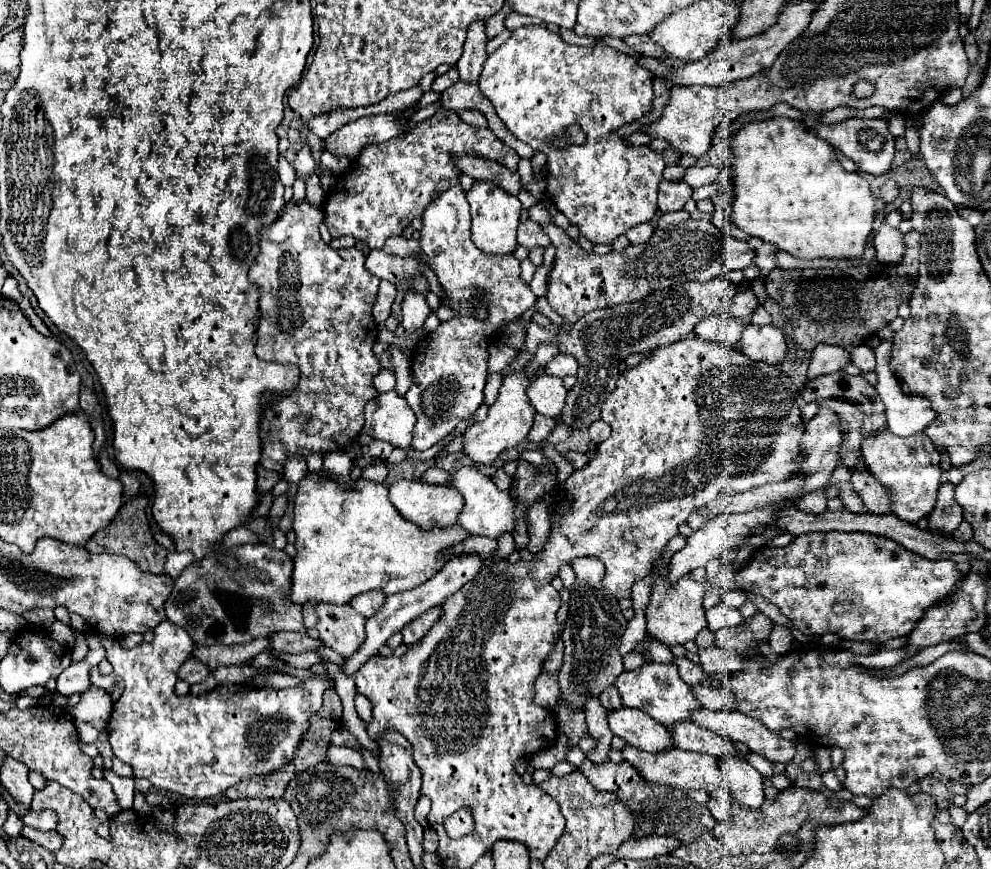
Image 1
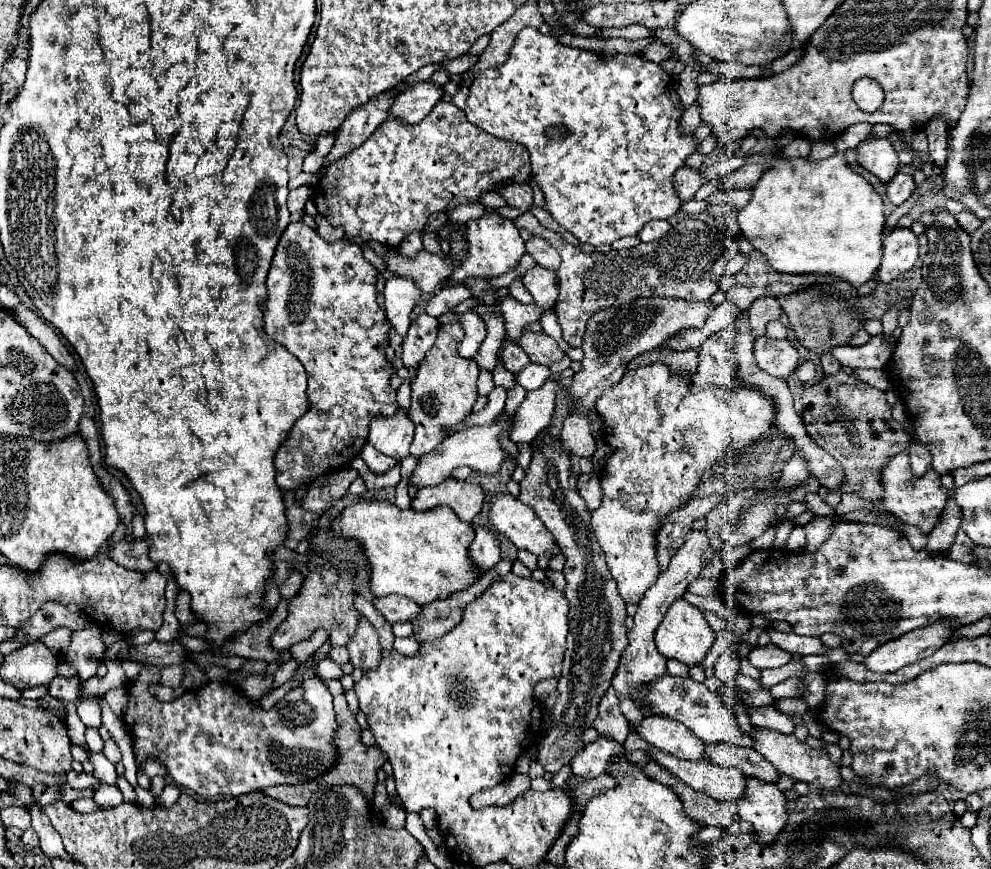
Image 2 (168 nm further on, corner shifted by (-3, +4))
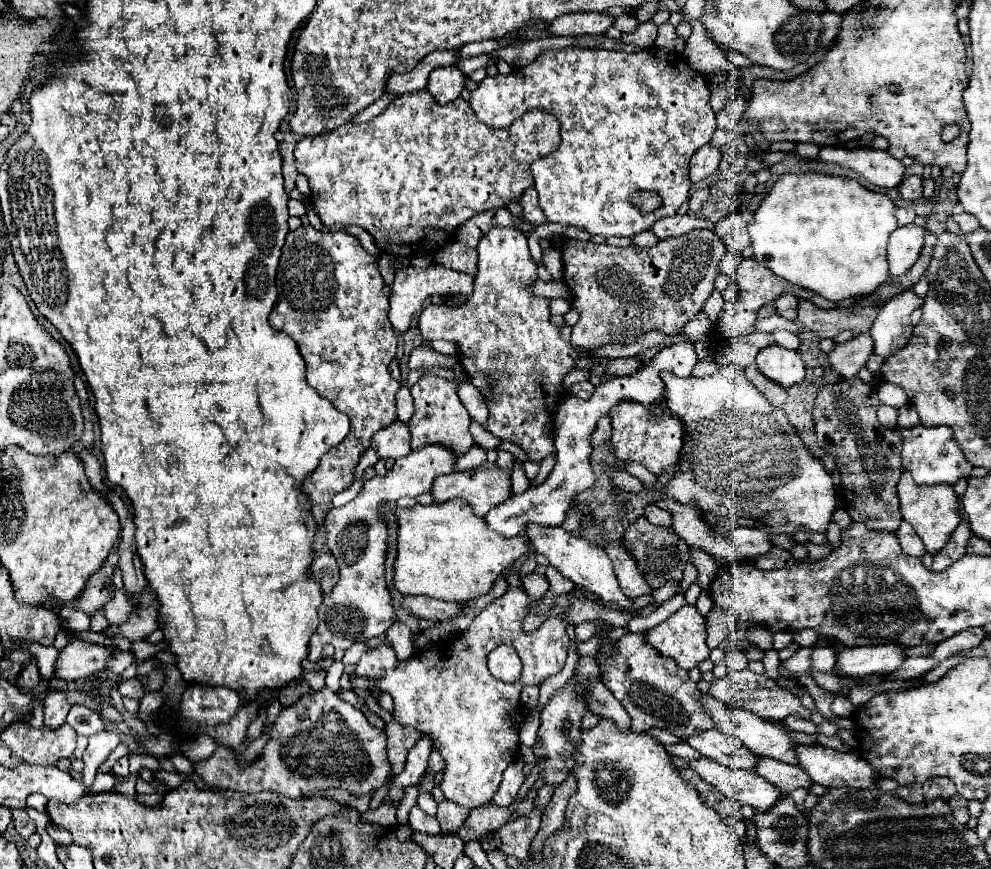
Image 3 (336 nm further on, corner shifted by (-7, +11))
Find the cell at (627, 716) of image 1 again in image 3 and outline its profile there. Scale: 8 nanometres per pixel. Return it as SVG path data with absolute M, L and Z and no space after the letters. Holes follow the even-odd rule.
M717 730L695 732L689 738L689 744L699 750L705 758L711 758L727 768L757 772L757 756L749 748L745 748L745 744L735 736L727 736Z

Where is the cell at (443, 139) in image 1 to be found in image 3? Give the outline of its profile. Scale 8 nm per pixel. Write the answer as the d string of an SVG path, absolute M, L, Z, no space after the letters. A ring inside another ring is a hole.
M419 90L419 92L411 92L411 94L401 94L397 96L379 116L375 116L369 122L363 124L347 124L345 128L337 128L337 132L331 132L329 136L313 136L313 138L303 138L297 142L295 146L295 166L297 172L303 174L309 180L311 186L311 204L313 210L317 212L317 216L321 218L325 228L333 228L333 226L347 226L347 224L355 224L361 226L363 230L367 230L375 244L381 248L381 252L389 254L389 256L397 256L397 258L413 258L413 256L425 256L425 254L433 254L435 250L443 248L445 242L453 240L453 236L457 234L459 226L463 222L467 222L469 218L491 210L491 208L507 208L511 202L519 202L519 198L525 194L527 188L533 186L533 176L529 166L537 160L547 156L549 152L553 152L557 146L561 144L561 136L559 136L559 122L557 118L547 112L547 110L531 110L525 112L519 120L515 120L511 124L511 128L491 128L487 124L483 124L471 104L463 98L457 98L449 104L439 104L433 96L429 96L427 90Z

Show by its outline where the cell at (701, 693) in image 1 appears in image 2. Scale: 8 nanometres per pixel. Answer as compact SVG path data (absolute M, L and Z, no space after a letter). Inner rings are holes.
M747 707L747 713L749 713L749 719L751 723L757 727L769 727L769 729L775 729L775 731L781 731L781 733L793 733L795 725L793 721L779 713L775 707Z

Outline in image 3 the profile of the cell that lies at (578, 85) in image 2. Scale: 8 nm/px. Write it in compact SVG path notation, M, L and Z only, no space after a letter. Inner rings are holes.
M563 48L547 50L529 66L517 68L509 76L487 76L475 92L471 106L477 118L491 128L503 128L521 118L527 110L545 108L561 122L561 146L549 156L531 164L539 204L549 222L563 226L579 226L589 234L627 236L651 230L663 216L673 216L687 202L691 180L689 160L715 132L715 112L709 106L709 86L701 72L693 70L683 58L661 48L621 52L621 50L587 50ZM637 190L655 190L663 196L663 206L657 212L641 214L631 204L631 194Z

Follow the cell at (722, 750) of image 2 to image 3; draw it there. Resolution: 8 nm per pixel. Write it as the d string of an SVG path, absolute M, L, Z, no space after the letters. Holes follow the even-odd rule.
M759 758L757 762L757 772L769 780L773 786L781 788L781 792L791 794L797 788L805 788L809 790L813 786L813 780L809 778L809 774L793 764L781 764L779 760L765 760Z

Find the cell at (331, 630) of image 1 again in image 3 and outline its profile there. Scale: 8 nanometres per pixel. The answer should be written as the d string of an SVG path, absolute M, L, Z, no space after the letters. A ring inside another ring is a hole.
M381 646L375 650L369 650L367 654L361 656L357 668L355 668L355 676L365 678L365 680L379 680L385 678L385 674L389 670L393 670L399 664L395 652L389 646Z

